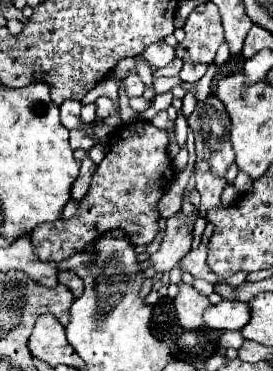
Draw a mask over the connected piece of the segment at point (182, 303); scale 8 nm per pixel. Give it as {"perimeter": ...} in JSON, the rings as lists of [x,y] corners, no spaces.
{"perimeter":[[[185,281],[177,283],[179,293],[175,297],[175,309],[177,309],[177,317],[183,329],[199,329],[203,327],[203,309],[209,307],[207,297],[203,297],[201,293],[197,293],[191,285],[187,285]]]}

